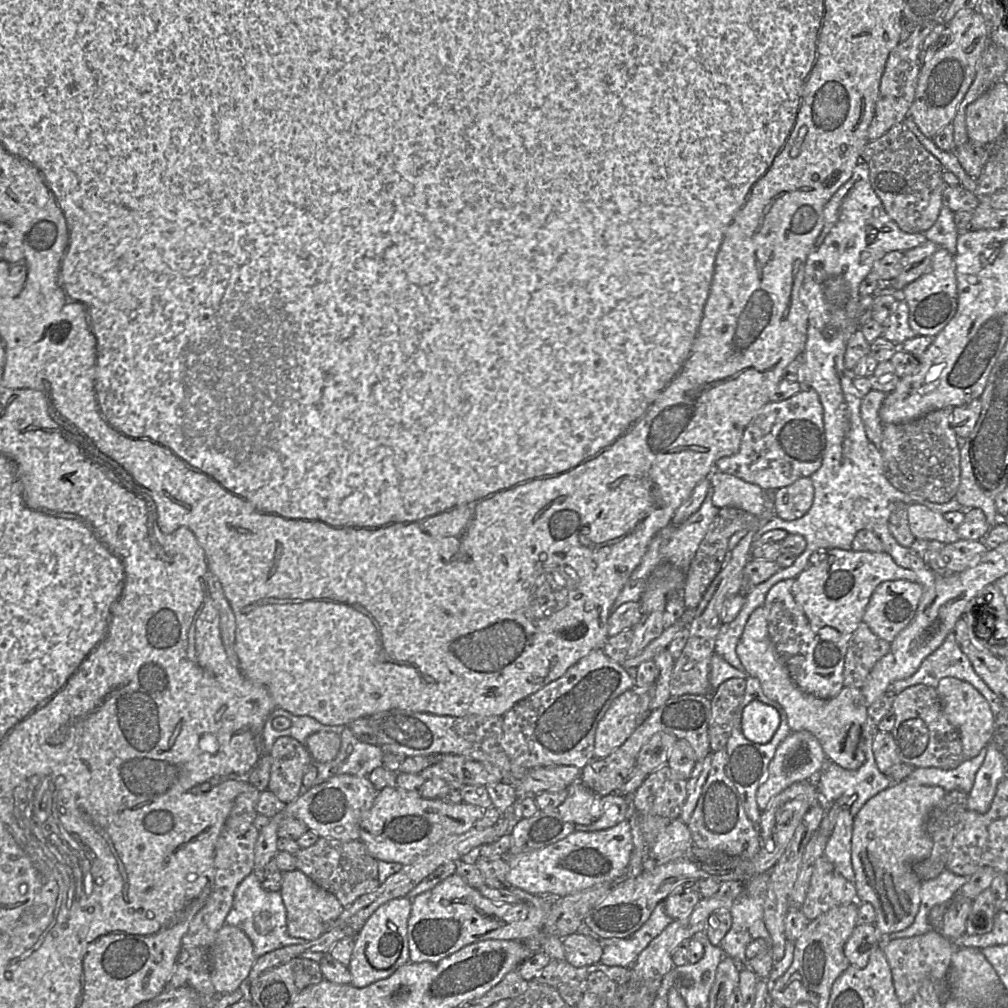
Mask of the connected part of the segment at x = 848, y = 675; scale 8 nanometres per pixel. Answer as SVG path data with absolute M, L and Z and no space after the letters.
M863 621L847 637L843 684L861 689L874 665L890 650L890 643L874 634Z

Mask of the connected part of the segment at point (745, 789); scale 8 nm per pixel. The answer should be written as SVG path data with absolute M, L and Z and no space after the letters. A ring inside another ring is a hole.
M749 675L746 679L746 688L743 695L743 700L736 711L732 732L725 747L727 751L727 763L725 766L725 771L726 775L735 785L741 797L747 817L756 826L758 826L760 823L762 812L759 809L756 801L757 790L767 775L769 764L774 758L777 748L790 734L791 730L789 728L787 715L784 709L777 702L767 698L762 690L760 681L756 677ZM753 700L758 700L764 704L774 707L780 715L779 725L772 738L767 742L757 742L750 739L749 737L746 739L743 735L741 725L742 715L745 707Z

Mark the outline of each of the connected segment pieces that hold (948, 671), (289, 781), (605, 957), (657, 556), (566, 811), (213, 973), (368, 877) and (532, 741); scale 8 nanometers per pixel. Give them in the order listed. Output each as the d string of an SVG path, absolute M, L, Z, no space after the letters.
M953 632L946 637L940 647L923 660L912 676L892 682L887 690L899 694L906 688L918 684L935 689L940 680L946 677L954 677L971 684L987 700L993 716L997 717L1002 707L1000 699L975 672Z
M289 736L279 737L270 755L268 790L283 804L288 804L302 793L302 780L313 759L305 745Z
M664 901L659 902L650 918L629 937L599 939L602 947L600 963L625 968L632 966L640 953L673 921L665 912Z
M710 487L700 508L684 522L678 525L670 523L655 534L641 562L634 569L620 594L613 603L611 613L626 602L639 601L647 587L649 577L660 564L668 562L677 566L682 571L688 570L700 543L708 531L709 526L720 510L712 503L713 493L714 490Z
M581 780L572 783L567 788L567 797L557 807L564 821L578 825L589 825L601 815L601 797Z
M224 925L208 948L210 979L217 995L238 990L248 982L247 978L257 959L248 936L238 927Z
M319 837L308 848L301 848L295 855L296 867L321 888L332 893L339 902L348 907L359 897L376 890L378 880L378 860L373 858L361 840L339 841Z
M600 648L581 658L560 678L516 703L503 715L502 725L502 747L511 762L512 776L521 779L530 769L537 767L570 765L584 768L594 757L595 732L599 721L618 696L634 688L634 676Z

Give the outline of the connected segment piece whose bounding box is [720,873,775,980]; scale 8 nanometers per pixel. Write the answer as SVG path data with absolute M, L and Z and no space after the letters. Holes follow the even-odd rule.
M761 873L744 884L743 892L734 901L729 909L732 917L732 926L720 943L725 957L733 959L742 969L753 971L759 980L767 980L775 964L772 958L772 941L764 921L764 901L769 883L769 873ZM756 939L764 939L765 952L753 958L747 958L746 950Z

